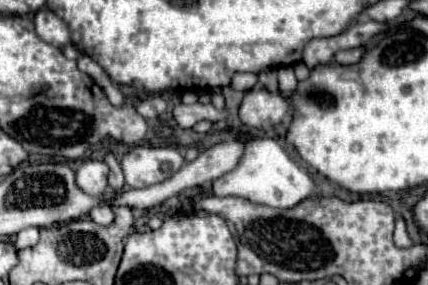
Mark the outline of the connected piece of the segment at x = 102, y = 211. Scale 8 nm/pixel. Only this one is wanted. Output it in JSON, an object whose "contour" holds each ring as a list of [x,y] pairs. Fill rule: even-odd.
{"contour":[[[99,206],[99,208],[93,208],[93,210],[91,210],[89,218],[91,218],[93,222],[101,224],[101,226],[109,226],[109,224],[115,220],[115,214],[113,214],[113,210],[111,210],[109,206]]]}

